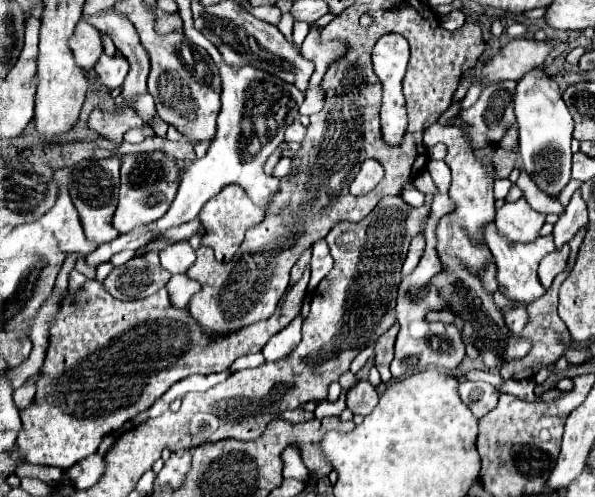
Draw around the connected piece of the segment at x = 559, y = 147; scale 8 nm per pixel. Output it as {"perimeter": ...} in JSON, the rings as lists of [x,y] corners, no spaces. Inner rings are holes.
{"perimeter":[[[533,69],[517,81],[515,117],[519,127],[519,155],[523,159],[523,169],[545,195],[557,197],[571,179],[573,117],[561,99],[559,85],[547,77],[543,69]]]}

